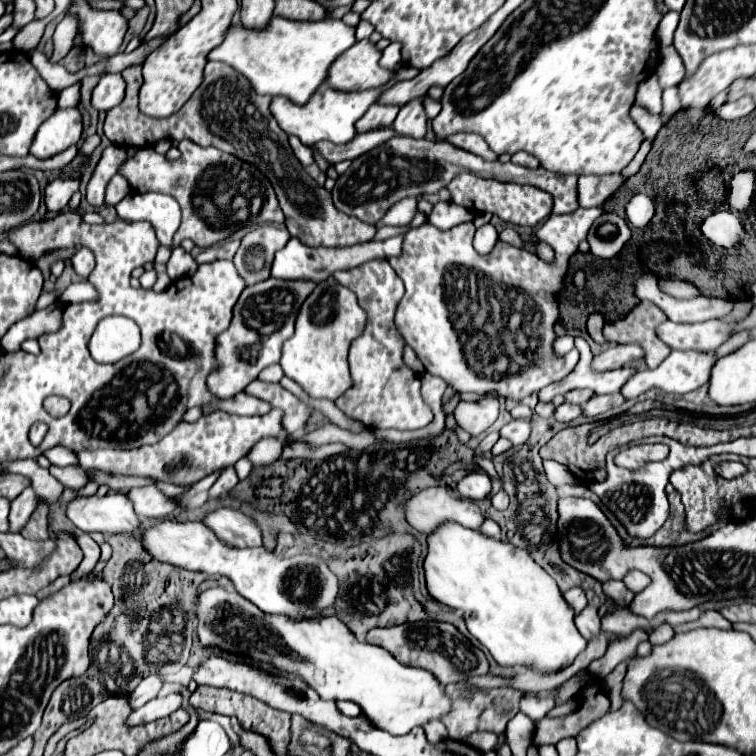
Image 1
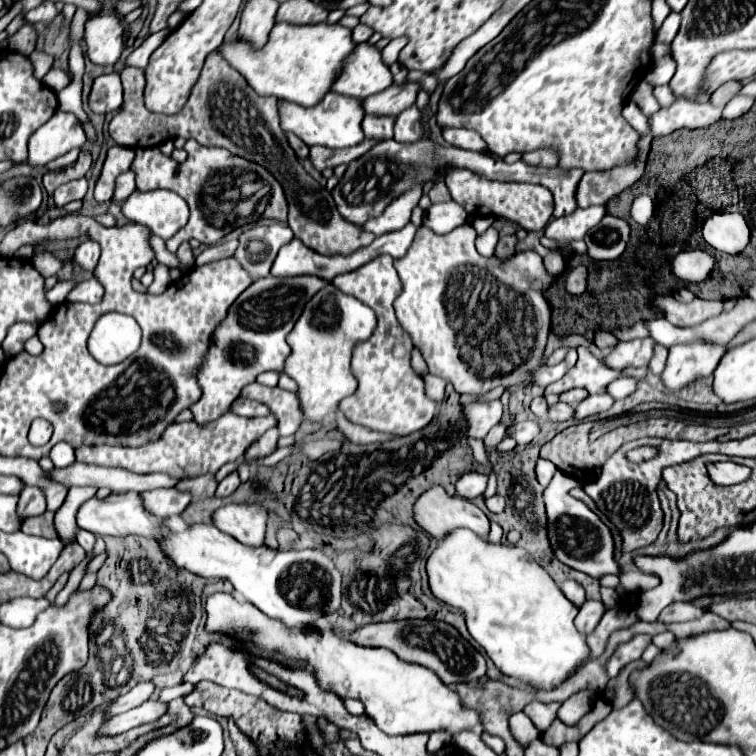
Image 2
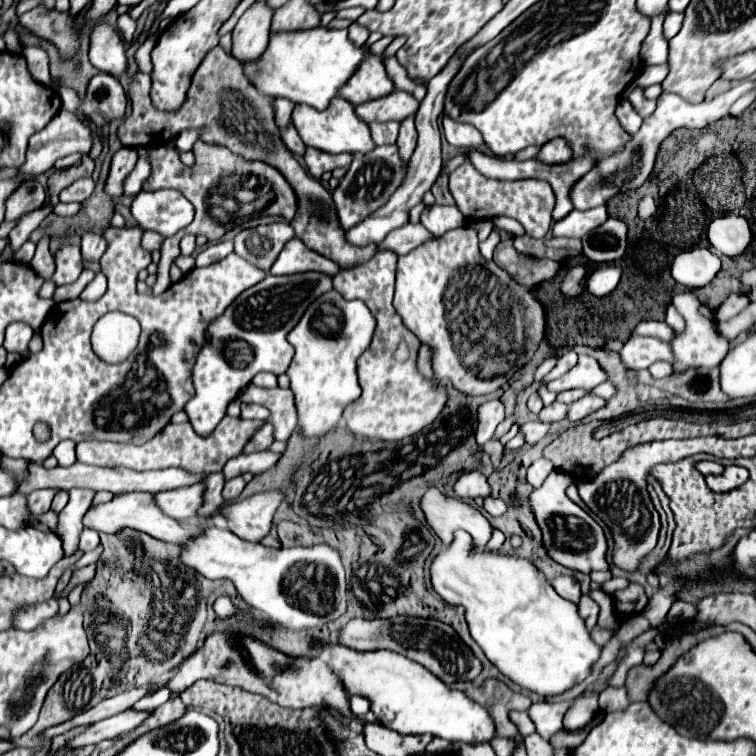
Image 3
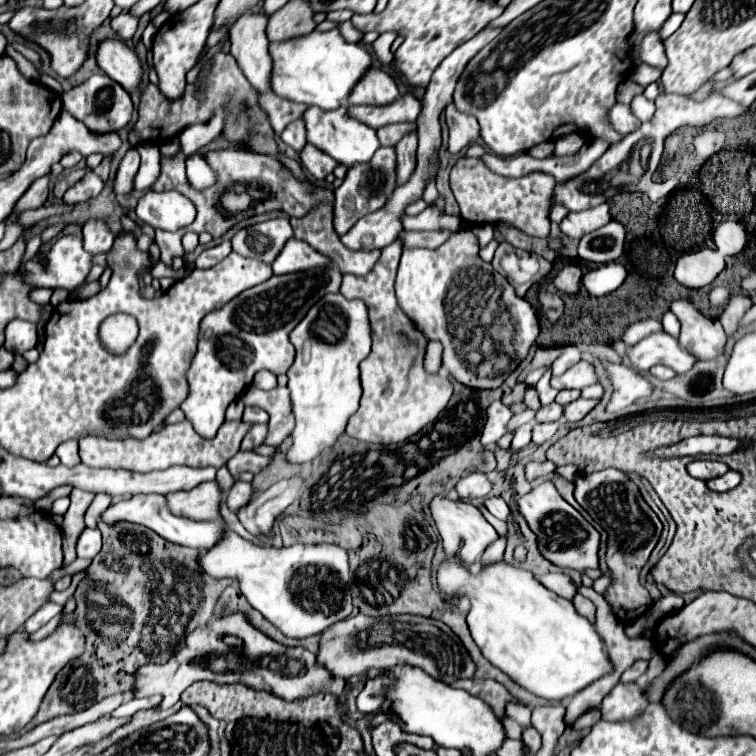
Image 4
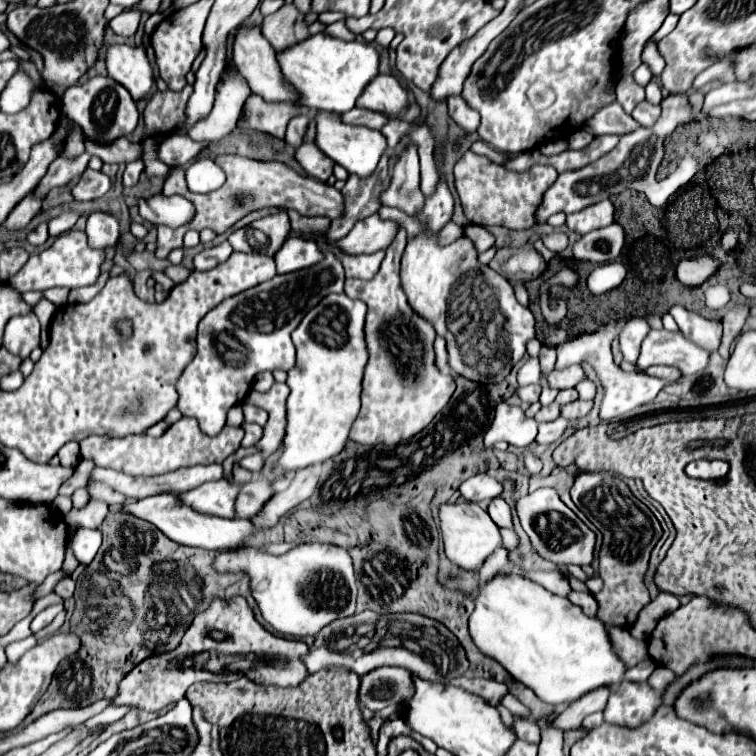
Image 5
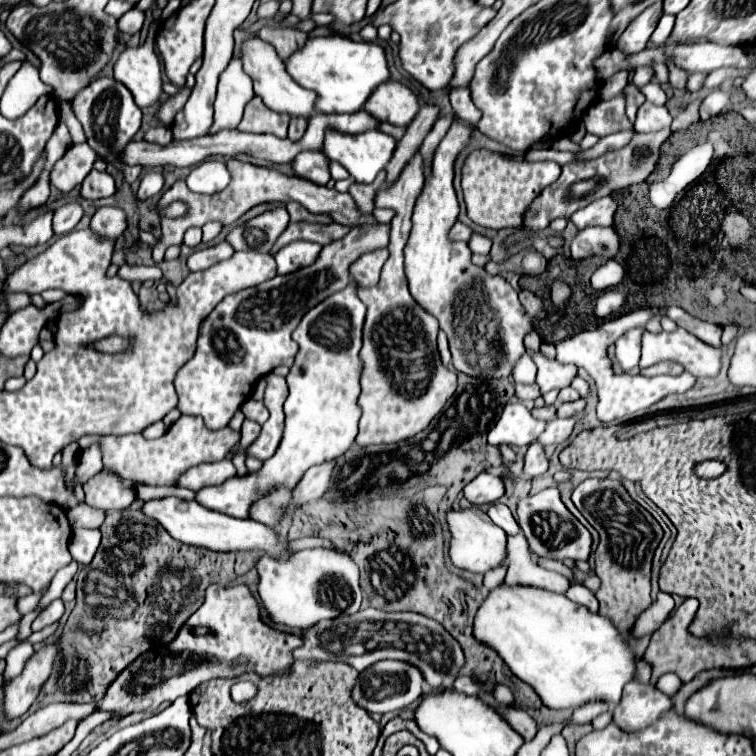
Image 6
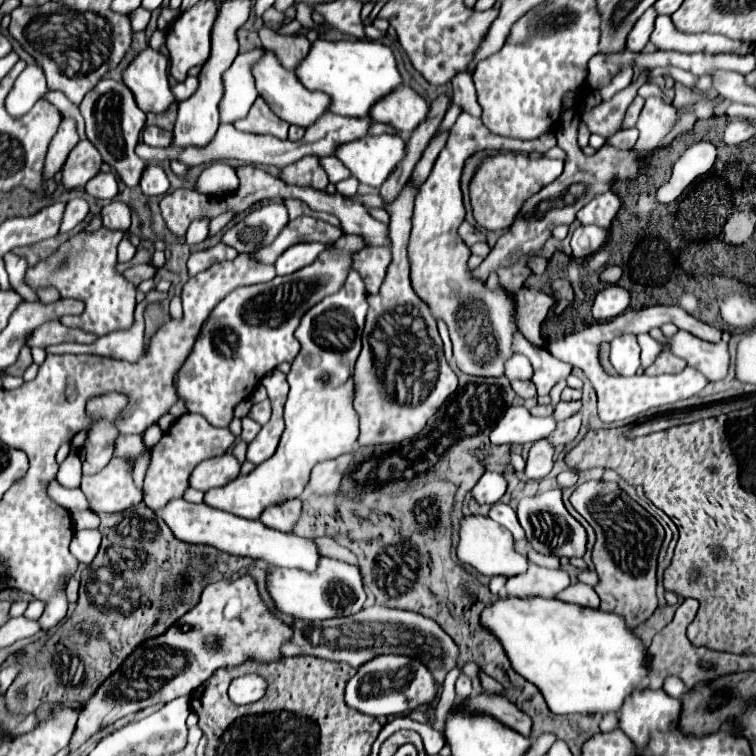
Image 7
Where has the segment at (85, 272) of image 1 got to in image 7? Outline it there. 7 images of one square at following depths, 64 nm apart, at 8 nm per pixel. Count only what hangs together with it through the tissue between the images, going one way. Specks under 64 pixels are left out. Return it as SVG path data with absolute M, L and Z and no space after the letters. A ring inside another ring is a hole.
M110 202L108 206L104 206L100 210L100 218L102 218L102 226L108 230L122 230L126 232L130 228L130 208L124 202Z

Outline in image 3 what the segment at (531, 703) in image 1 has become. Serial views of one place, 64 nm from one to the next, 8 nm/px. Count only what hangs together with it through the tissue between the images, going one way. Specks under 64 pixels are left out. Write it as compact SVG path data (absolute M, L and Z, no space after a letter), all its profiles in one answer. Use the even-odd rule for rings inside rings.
M534 702L528 708L528 716L536 726L536 732L544 738L550 740L556 730L562 728L562 716L568 708L568 702L554 702L554 704L544 704L544 702Z

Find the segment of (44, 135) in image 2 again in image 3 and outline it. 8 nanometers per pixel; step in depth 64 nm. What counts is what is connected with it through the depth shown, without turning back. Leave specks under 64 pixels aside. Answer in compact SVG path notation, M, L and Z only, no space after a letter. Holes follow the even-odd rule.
M60 110L44 130L36 132L28 142L26 162L20 168L24 174L44 174L58 158L80 152L88 154L92 148L90 130L70 112Z

